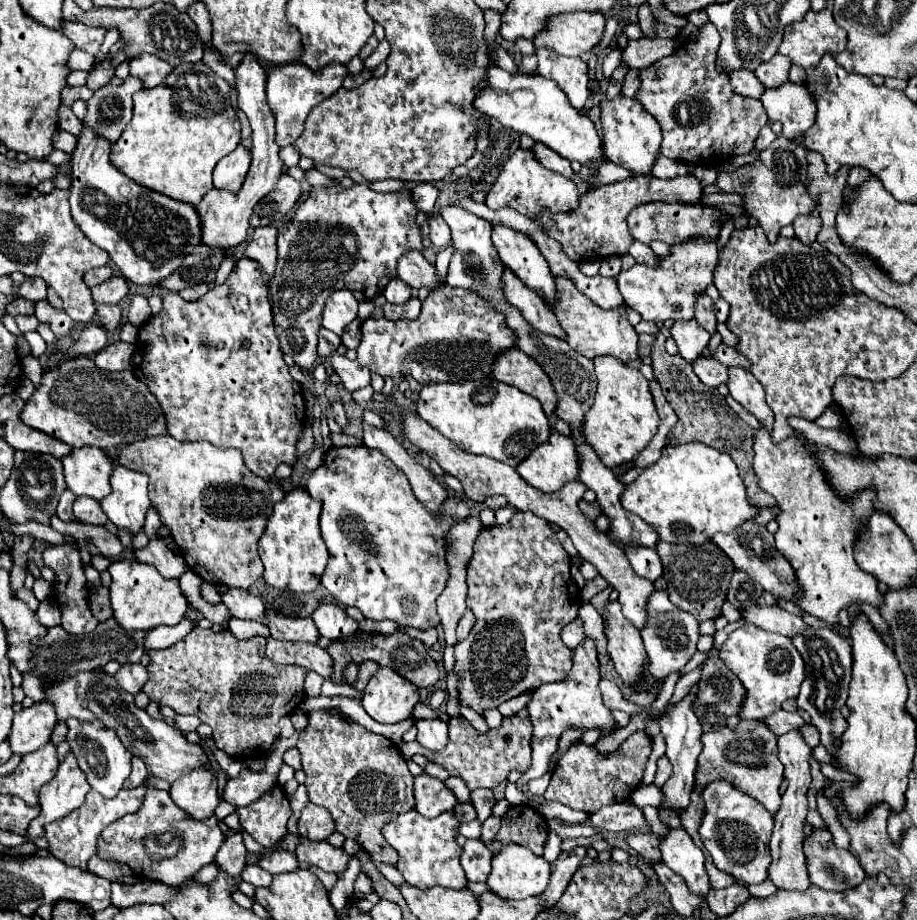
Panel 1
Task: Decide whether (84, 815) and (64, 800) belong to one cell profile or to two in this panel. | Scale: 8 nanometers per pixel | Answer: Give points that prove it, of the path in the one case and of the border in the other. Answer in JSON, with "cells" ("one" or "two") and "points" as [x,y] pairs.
{"cells":"two","points":[[44,836],[44,825],[53,823],[59,818],[64,818],[67,814],[73,812],[75,808],[82,806],[87,794],[92,789]]}

